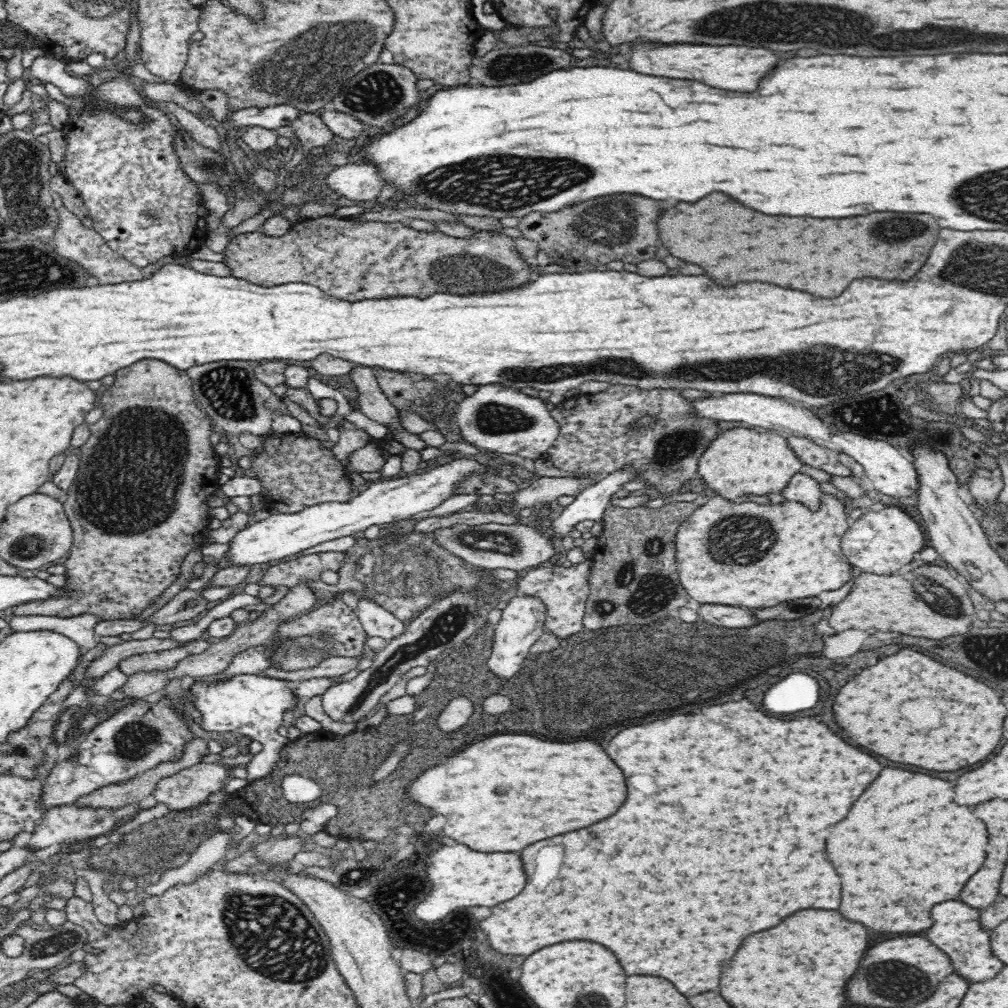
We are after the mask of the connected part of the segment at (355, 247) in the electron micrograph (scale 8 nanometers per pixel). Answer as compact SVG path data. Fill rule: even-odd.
M334 214L326 215L312 220L303 220L294 223L284 236L266 236L260 232L248 232L240 234L227 245L223 250L224 260L222 263L232 271L232 277L236 279L244 279L252 284L258 284L263 287L278 286L279 284L288 283L306 283L316 285L330 296L337 299L347 300L348 302L356 302L366 300L366 298L392 298L392 296L418 296L418 298L426 298L438 290L446 292L446 290L456 290L454 294L474 294L474 292L500 292L504 288L518 288L520 284L524 284L529 278L530 272L537 267L531 261L524 261L515 250L514 238L498 235L496 232L477 231L472 239L460 239L445 236L442 232L418 232L412 228L408 228L400 222L362 222L358 218L338 218Z

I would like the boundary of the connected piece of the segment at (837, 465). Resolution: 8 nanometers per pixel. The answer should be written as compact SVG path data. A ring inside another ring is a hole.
M788 435L786 440L788 446L803 464L808 464L808 466L826 471L834 476L852 476L855 473L839 461L838 451L824 448L807 438Z

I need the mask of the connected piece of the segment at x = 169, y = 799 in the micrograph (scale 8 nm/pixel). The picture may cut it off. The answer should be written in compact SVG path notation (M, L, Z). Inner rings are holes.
M199 762L187 769L182 769L162 778L155 787L154 796L158 802L164 802L169 806L171 811L192 810L203 802L208 802L210 796L224 788L222 782L226 780L226 768L220 763L204 763Z

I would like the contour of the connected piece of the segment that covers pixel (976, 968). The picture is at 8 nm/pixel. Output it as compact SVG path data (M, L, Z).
M946 900L944 904L938 904L932 910L932 920L934 926L928 928L926 936L932 940L932 944L936 944L940 950L944 950L952 962L954 962L954 970L968 978L970 982L982 982L982 980L990 980L994 978L1004 964L1000 964L1000 960L996 960L996 956L990 950L990 931L984 930L979 924L980 911L976 908L970 908L968 904L960 902L960 900Z

